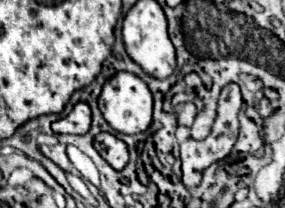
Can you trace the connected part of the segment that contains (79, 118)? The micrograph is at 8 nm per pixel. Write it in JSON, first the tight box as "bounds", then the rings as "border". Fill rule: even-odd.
{"bounds":[52,102,90,134],"border":[[[78,102],[66,118],[52,124],[52,130],[64,134],[86,134],[90,130],[90,108],[84,102]]]}

